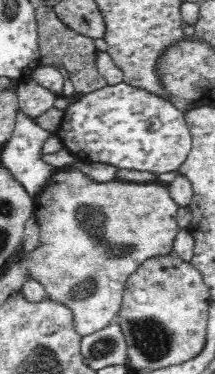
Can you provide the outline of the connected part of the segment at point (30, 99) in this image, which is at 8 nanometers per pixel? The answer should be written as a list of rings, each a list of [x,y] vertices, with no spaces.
[[[33,79],[18,83],[16,90],[20,111],[33,119],[54,107],[54,101],[58,98],[56,94]]]

